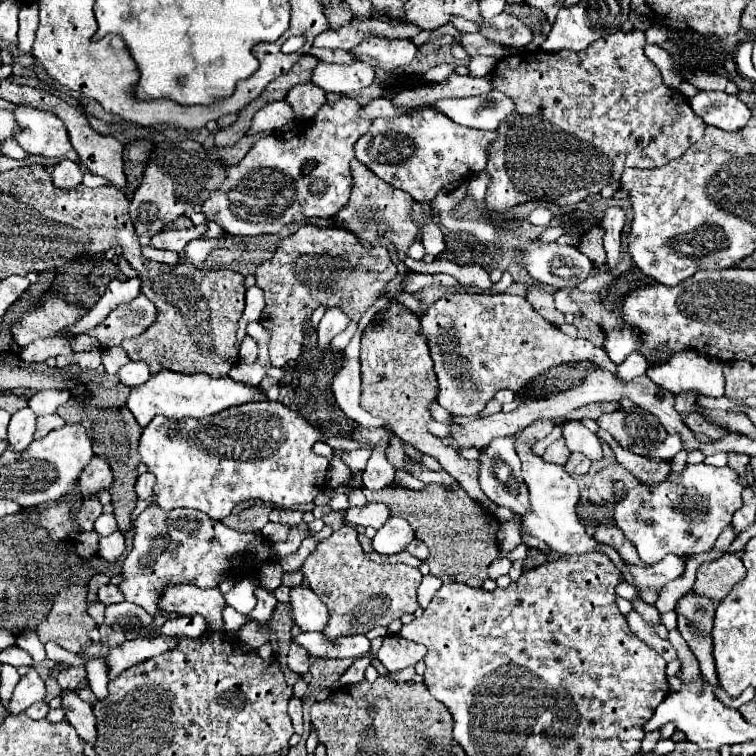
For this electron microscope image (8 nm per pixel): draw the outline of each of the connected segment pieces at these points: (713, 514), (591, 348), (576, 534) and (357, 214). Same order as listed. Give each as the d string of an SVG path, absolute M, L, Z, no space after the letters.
M687 464L683 472L669 474L661 484L637 484L635 488L619 493L618 497L621 500L625 498L625 502L615 504L615 522L623 530L623 534L635 544L639 558L645 564L655 564L667 554L693 556L699 552L707 552L715 544L717 536L725 530L725 526L731 524L733 514L743 506L743 484L739 480L739 474L729 466L715 468L707 464Z
M461 288L459 292L453 292L437 302L433 302L427 312L421 316L421 330L419 334L427 340L427 346L431 350L431 358L435 362L435 374L439 378L439 396L437 402L453 416L469 416L469 414L481 414L485 404L493 400L495 392L501 388L507 390L521 390L525 384L529 384L533 378L543 374L545 370L565 364L565 362L581 362L591 360L599 368L605 368L615 374L617 366L611 362L607 352L603 348L597 348L589 340L573 340L567 334L563 334L555 324L545 322L533 306L523 296L513 294L493 294L493 292L469 292L467 288Z
M521 430L511 434L513 444L517 448L517 454L521 458L521 474L523 480L529 488L531 494L531 512L527 512L523 516L523 524L525 530L531 536L537 536L539 540L543 540L551 550L559 552L559 554L575 554L575 556L583 556L583 554L591 554L591 552L601 552L599 548L603 546L595 536L589 536L585 526L581 524L581 520L577 520L577 502L579 502L579 484L577 480L565 470L565 466L557 466L551 462L545 462L541 456L537 456L533 452L533 442L525 442L521 440Z
M359 160L351 162L351 170L353 170L353 182L355 182L353 192L351 192L349 204L335 214L337 224L345 226L353 234L357 234L357 238L365 244L375 244L377 242L377 232L379 232L389 242L393 242L397 246L397 252L401 256L407 256L409 246L413 242L417 242L417 236L419 236L419 230L421 230L411 218L411 210L413 210L415 200L409 194L405 194L403 190L397 190L397 188L389 186L385 180L377 178Z

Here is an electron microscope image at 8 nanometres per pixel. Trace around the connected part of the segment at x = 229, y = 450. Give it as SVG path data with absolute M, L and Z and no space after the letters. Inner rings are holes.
M263 400L231 406L209 418L169 420L153 418L141 434L141 462L157 476L155 504L165 510L195 508L221 520L235 504L249 498L271 502L279 508L309 504L325 490L329 460L313 452L317 432L295 410L281 402ZM251 462L247 474L243 464Z

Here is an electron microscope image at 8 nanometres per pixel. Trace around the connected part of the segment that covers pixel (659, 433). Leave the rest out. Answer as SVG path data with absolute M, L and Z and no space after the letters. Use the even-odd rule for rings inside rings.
M617 410L603 414L597 424L607 430L623 448L647 456L667 438L667 430L657 416L645 410Z

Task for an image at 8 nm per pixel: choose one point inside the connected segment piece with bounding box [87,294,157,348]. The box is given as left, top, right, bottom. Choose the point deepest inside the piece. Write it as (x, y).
(130, 319)

